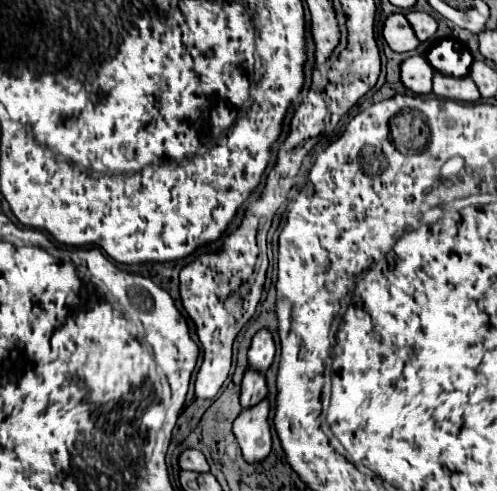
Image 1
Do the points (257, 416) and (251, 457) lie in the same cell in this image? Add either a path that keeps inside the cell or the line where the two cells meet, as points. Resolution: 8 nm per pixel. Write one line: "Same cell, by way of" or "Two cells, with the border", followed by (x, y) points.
Same cell, by way of (250, 436)

